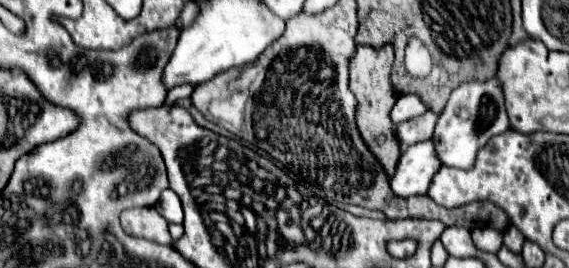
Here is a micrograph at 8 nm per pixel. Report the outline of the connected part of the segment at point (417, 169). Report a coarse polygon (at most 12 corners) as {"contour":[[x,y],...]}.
{"contour":[[432,140],[402,150],[394,196],[426,194],[442,164]]}

